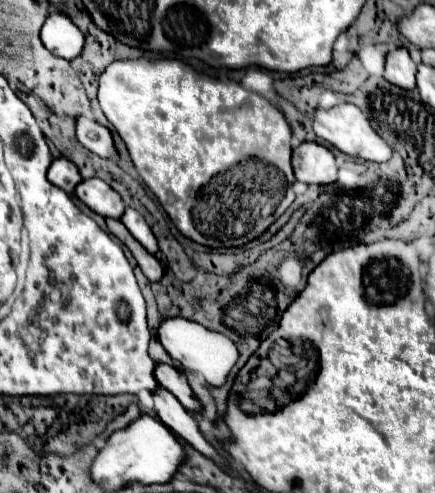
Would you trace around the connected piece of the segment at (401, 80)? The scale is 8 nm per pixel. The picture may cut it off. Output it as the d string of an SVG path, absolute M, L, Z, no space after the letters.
M397 48L387 54L385 80L389 80L391 84L405 88L405 90L413 90L415 88L415 72L417 72L417 66L411 60L407 48Z

